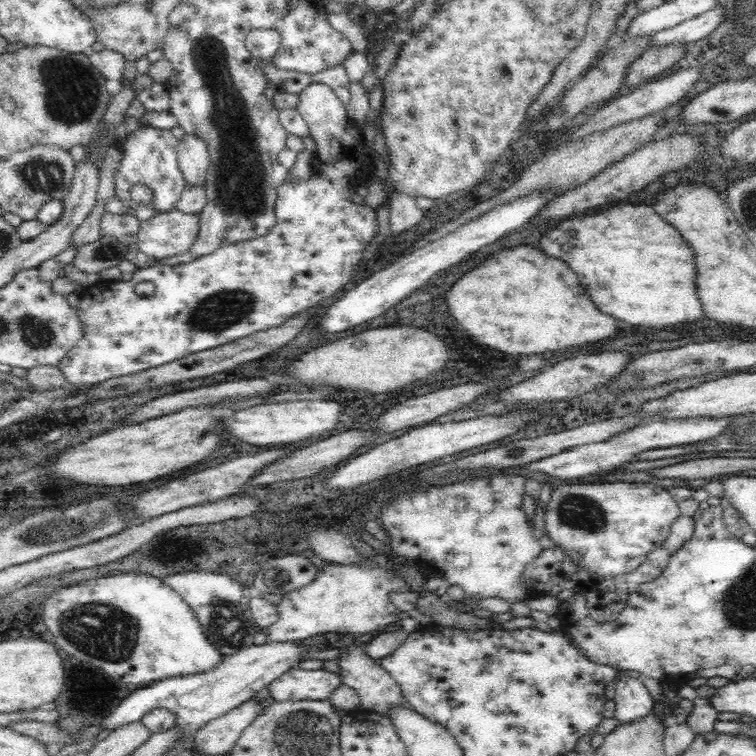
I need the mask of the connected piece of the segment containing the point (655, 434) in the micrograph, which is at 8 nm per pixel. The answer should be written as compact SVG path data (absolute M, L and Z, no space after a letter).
M734 417L720 418L687 418L676 420L650 420L642 422L634 428L622 430L618 434L612 434L610 438L602 440L602 442L588 442L588 444L578 444L572 446L560 454L552 454L534 462L528 462L524 467L532 472L542 472L548 474L552 478L560 478L560 480L572 480L572 478L580 478L580 476L588 476L588 474L596 474L596 472L606 472L612 470L616 466L622 466L624 462L632 462L636 454L644 452L644 450L652 450L652 448L668 448L668 446L682 446L682 444L694 444L694 442L702 442L708 438L718 436Z

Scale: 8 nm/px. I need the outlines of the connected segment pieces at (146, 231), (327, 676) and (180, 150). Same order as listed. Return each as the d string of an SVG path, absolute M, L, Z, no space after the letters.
M174 209L141 222L135 247L157 262L190 250L200 232L200 214Z
M296 666L272 682L268 689L274 703L302 702L328 699L341 685L341 678L328 670L302 670Z
M186 133L176 145L177 161L187 184L205 184L209 167L209 150L205 140Z

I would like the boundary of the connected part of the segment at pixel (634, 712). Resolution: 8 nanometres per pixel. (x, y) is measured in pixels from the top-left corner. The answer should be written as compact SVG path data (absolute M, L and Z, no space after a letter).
M640 678L620 680L616 684L616 714L620 725L644 720L653 713L654 700Z

